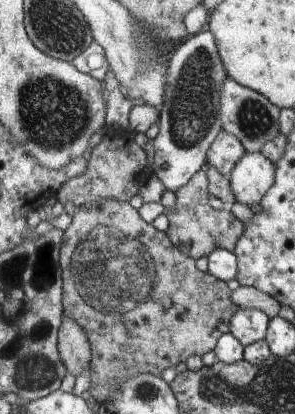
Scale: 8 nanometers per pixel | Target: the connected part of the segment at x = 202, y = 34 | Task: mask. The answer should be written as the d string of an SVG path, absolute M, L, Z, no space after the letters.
M209 28L195 33L173 48L167 68L166 98L159 115L159 133L153 139L155 174L171 192L185 187L208 159L210 148L222 128L222 101L219 92L229 74Z

